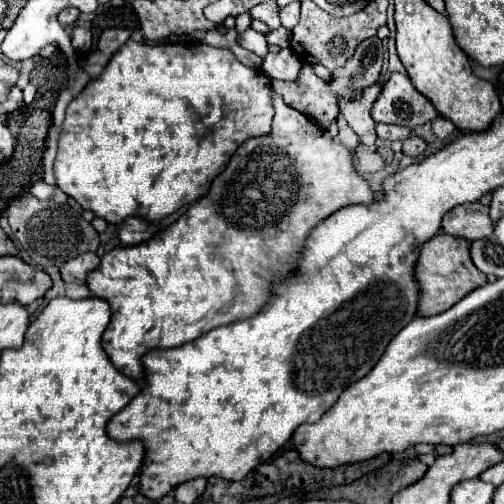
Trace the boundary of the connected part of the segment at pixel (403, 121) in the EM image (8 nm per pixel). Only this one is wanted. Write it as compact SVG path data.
M391 74L373 104L375 122L415 128L435 120L435 106L415 90L405 74Z

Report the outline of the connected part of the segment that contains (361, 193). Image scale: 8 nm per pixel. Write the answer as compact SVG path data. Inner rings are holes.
M265 78L275 106L271 134L243 142L231 156L227 168L211 182L209 192L191 204L175 224L143 244L107 252L101 258L101 266L87 276L91 294L107 300L113 312L103 334L103 348L113 366L133 380L145 380L141 358L149 350L183 346L219 326L251 318L263 308L271 292L267 288L273 288L273 284L267 284L261 276L259 280L243 280L257 278L251 268L241 272L243 276L239 276L239 282L243 284L237 284L237 272L241 266L277 266L277 276L287 278L295 272L293 266L299 262L305 240L319 222L349 204L371 204L375 200L371 186L353 168L353 150L341 146L327 130L313 124L299 110L287 106L283 98L275 94L271 78Z

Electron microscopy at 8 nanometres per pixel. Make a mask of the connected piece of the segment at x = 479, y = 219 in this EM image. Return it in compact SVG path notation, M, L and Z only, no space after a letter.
M481 202L459 204L443 216L443 232L465 238L469 242L485 238L493 232L493 222L489 218L489 206Z

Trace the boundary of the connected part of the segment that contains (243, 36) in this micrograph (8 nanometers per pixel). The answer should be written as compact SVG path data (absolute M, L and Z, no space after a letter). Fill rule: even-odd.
M247 28L245 32L239 34L239 44L251 52L255 52L257 56L261 56L262 59L268 54L268 44L265 40L265 34L259 34L255 32L253 28Z

